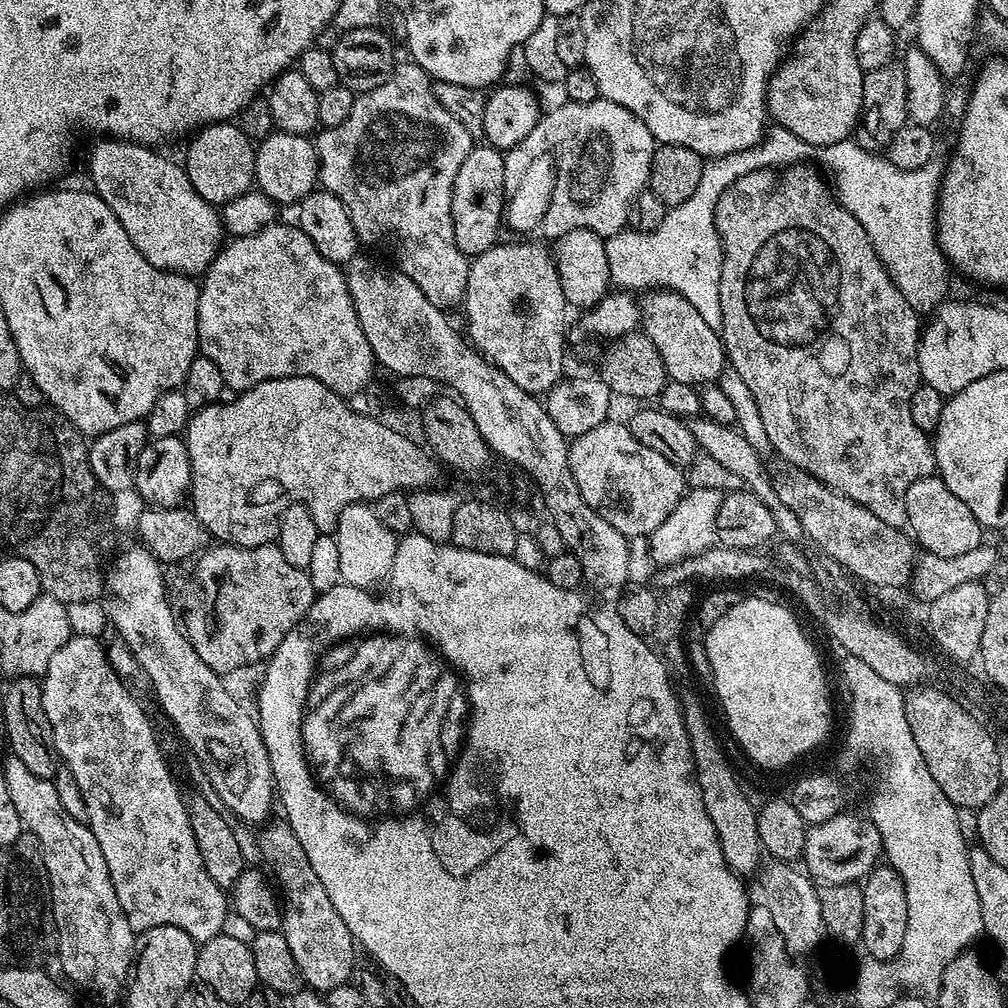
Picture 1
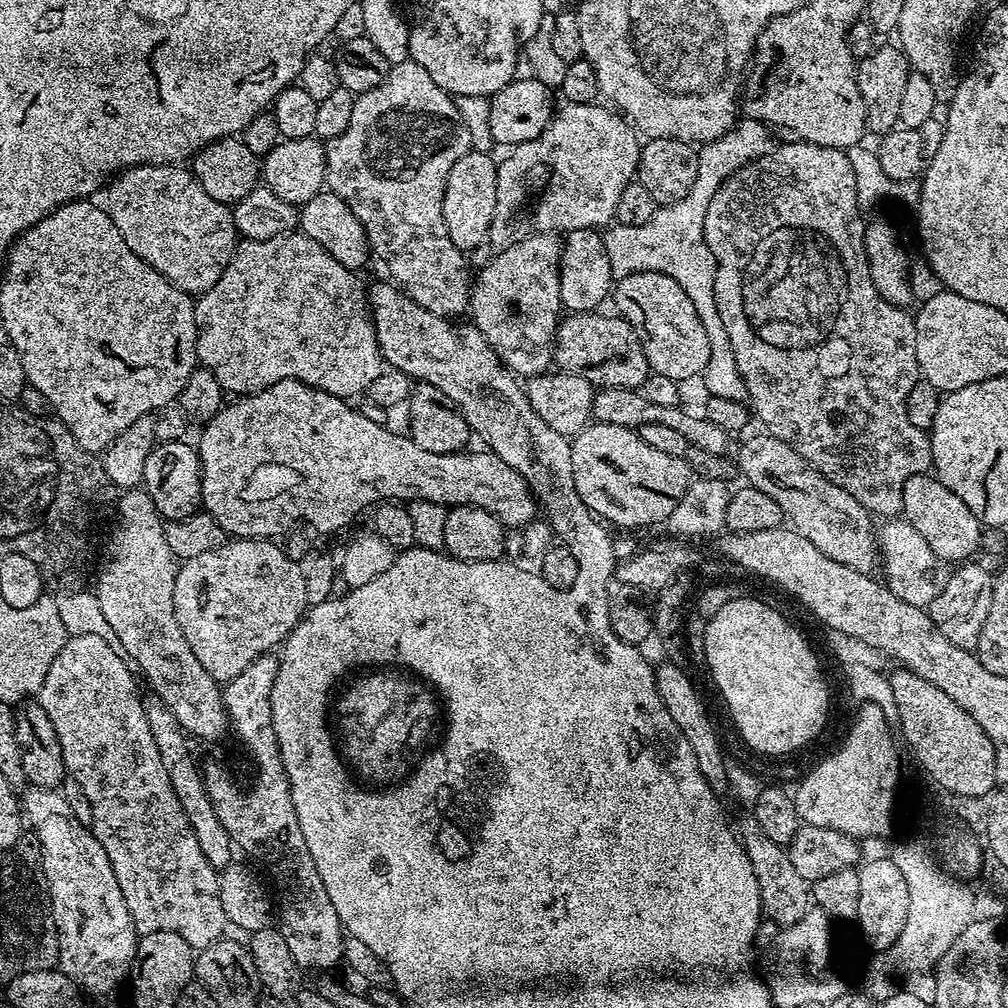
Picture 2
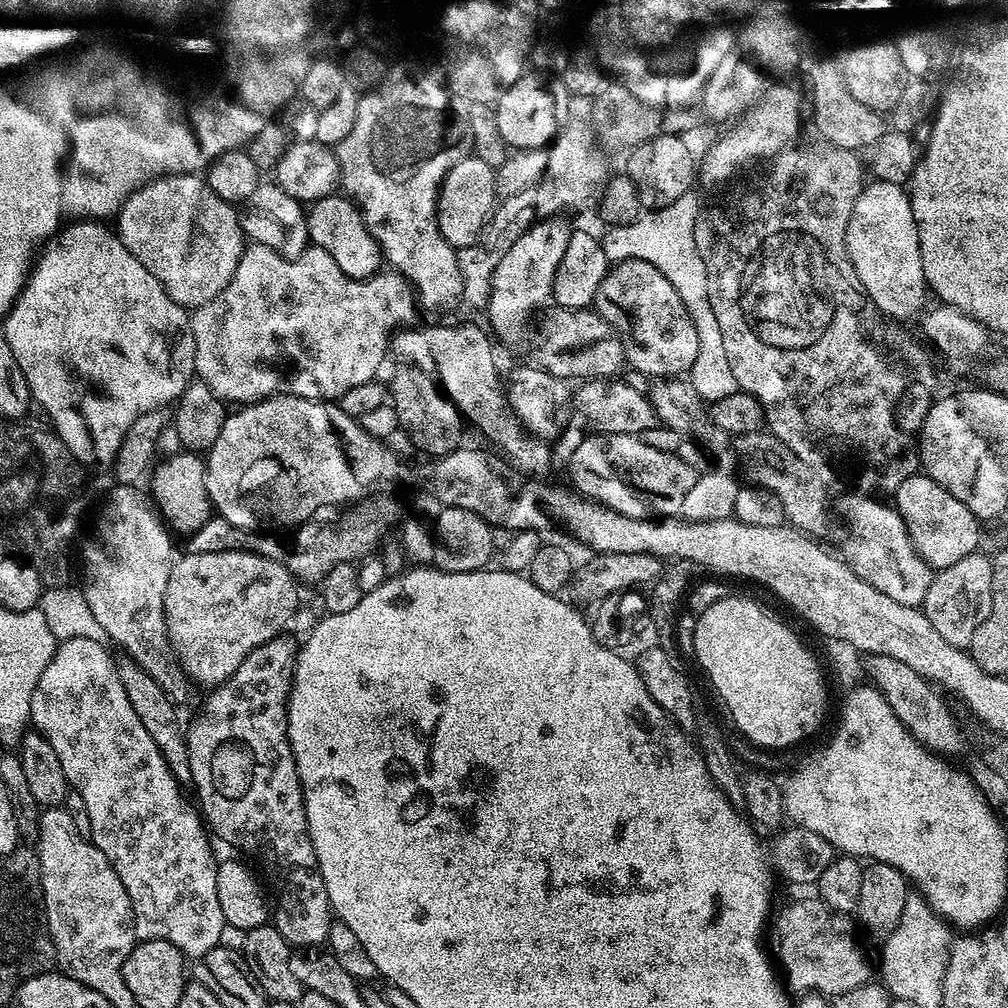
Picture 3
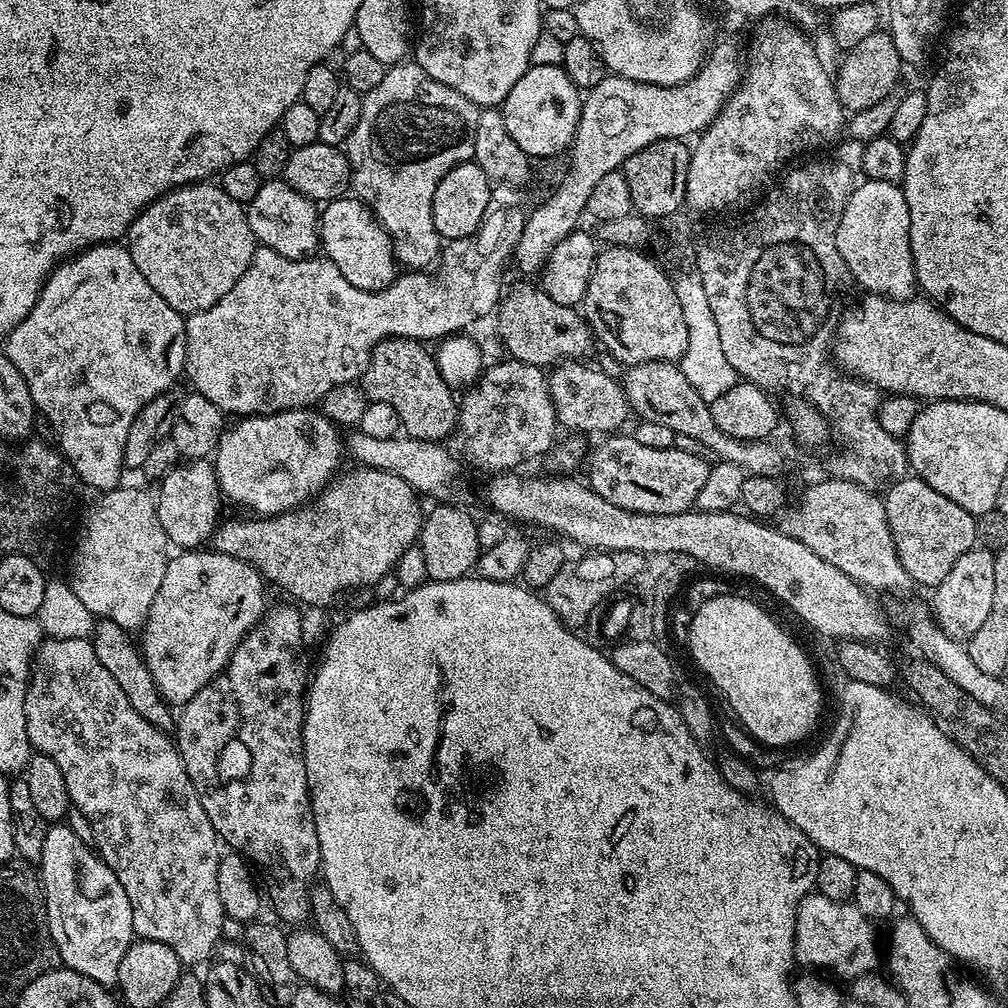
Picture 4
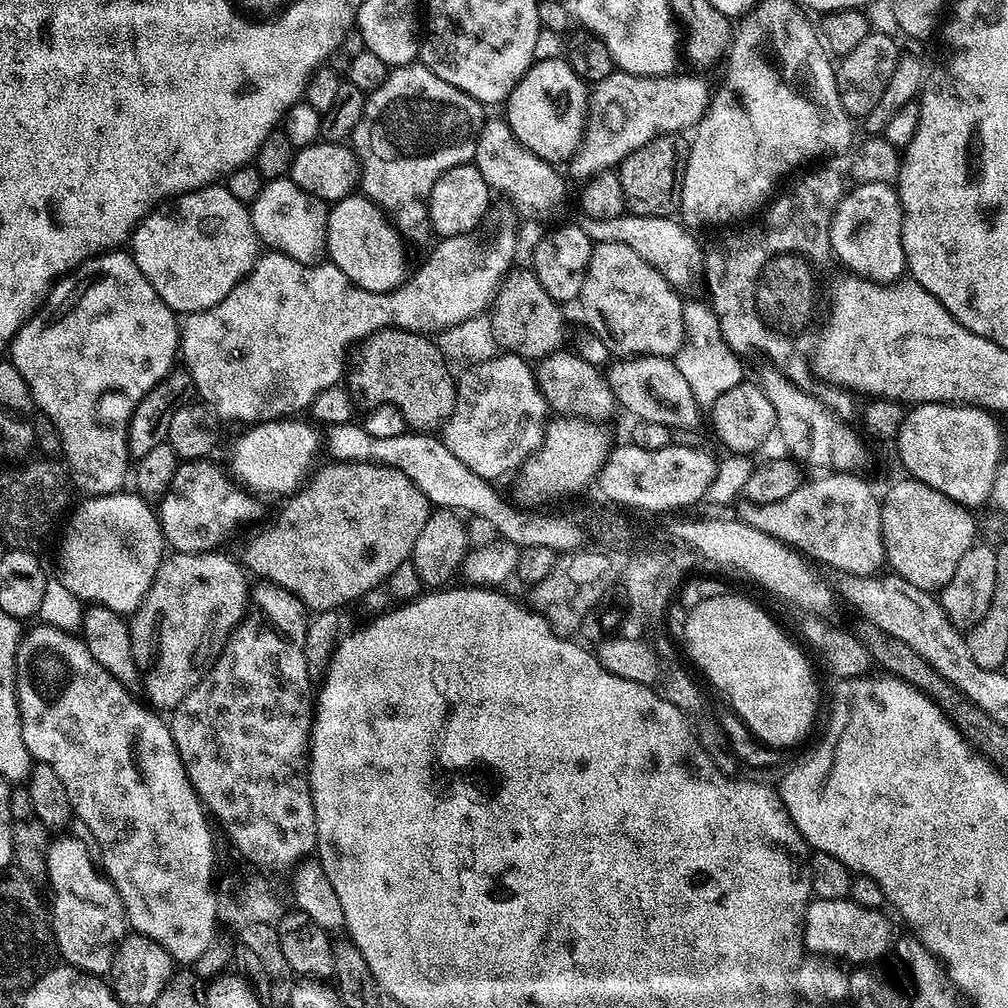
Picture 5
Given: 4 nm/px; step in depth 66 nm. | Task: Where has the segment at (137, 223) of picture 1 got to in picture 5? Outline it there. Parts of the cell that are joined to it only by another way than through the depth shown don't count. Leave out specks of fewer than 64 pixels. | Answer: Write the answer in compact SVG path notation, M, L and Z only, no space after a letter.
M219 183L209 184L207 188L199 188L193 192L185 192L184 195L175 197L171 202L165 203L159 210L150 213L136 227L136 231L130 237L130 255L133 262L138 266L138 270L142 270L142 274L146 274L146 282L150 282L150 286L154 286L158 298L162 298L162 302L166 302L166 306L170 306L172 311L177 314L204 312L207 308L212 308L218 302L222 302L222 298L226 298L226 294L230 294L230 290L234 290L234 286L238 286L238 282L242 282L252 273L261 252L260 237L256 235L252 225L249 205L238 202L238 198L234 198L234 194L230 194L230 190Z

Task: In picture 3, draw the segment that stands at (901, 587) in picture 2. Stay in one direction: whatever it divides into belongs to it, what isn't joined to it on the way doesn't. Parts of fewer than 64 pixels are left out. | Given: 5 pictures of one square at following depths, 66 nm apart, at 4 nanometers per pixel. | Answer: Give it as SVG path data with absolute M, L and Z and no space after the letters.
M852 494L848 500L848 553L846 553L848 565L856 571L874 590L882 590L886 598L894 598L904 606L921 607L931 582L935 578L934 570L928 563L916 554L909 532L899 512L891 503L881 502L863 494Z

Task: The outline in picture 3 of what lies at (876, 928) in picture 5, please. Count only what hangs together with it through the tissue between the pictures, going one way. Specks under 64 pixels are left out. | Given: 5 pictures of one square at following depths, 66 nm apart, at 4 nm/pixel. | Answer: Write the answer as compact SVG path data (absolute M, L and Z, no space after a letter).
M817 896L796 900L777 916L775 913L768 938L771 938L776 956L788 975L787 987L797 994L816 993L835 998L869 983L874 976L874 964L854 941L854 930L856 922L849 913L828 908Z

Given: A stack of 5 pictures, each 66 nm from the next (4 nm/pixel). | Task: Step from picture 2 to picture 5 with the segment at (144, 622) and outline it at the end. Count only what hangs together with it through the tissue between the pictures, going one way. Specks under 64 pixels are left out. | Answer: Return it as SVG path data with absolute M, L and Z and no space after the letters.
M121 490L108 496L88 496L73 510L72 517L64 528L64 537L60 540L55 575L80 601L100 605L121 614L131 614L150 590L154 574L165 555L164 531L160 529L160 517L153 505L135 491Z

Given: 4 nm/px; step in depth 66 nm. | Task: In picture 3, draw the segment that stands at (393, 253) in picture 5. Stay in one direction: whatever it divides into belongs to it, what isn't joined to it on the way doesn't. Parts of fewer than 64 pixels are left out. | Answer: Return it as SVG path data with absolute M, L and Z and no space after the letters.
M333 194L315 201L307 209L306 215L309 241L315 247L326 250L326 254L330 254L334 262L338 262L338 270L342 270L342 274L355 280L366 280L381 271L382 257L378 242L364 224L364 219L360 216L360 209L347 196Z

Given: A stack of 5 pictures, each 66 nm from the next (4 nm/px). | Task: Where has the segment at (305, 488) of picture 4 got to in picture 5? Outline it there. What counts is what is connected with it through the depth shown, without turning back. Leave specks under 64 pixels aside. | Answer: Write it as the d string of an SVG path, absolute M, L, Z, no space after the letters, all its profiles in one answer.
M281 418L251 425L245 431L248 433L238 437L232 448L231 471L253 493L269 492L272 496L280 496L279 498L295 493L301 483L300 475L303 474L304 467L311 462L312 455L316 452L317 429L311 423L308 424L303 424L300 418Z

